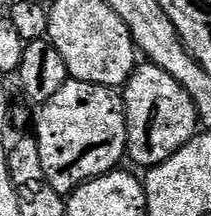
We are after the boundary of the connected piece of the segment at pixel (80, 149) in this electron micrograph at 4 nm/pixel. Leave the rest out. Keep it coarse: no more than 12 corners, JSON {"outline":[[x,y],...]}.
{"outline":[[66,80],[32,121],[63,195],[127,156],[126,103]]}

